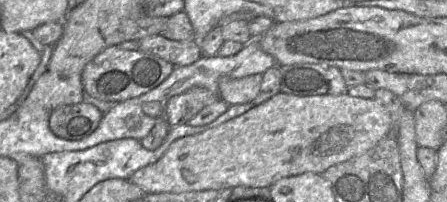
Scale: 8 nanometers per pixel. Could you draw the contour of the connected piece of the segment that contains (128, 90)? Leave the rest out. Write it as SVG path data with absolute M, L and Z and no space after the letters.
M115 45L104 49L86 64L81 80L84 91L90 96L120 103L157 87L172 73L174 67L157 55L140 50L125 50Z

